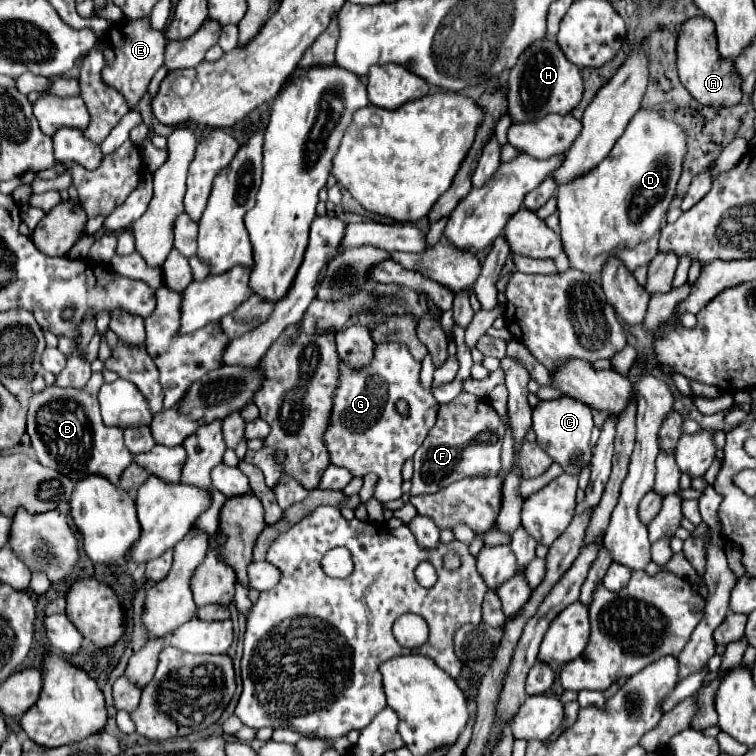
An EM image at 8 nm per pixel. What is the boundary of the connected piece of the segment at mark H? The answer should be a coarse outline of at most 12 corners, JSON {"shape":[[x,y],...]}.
{"shape":[[555,41],[527,47],[509,71],[513,123],[571,113],[579,67]]}

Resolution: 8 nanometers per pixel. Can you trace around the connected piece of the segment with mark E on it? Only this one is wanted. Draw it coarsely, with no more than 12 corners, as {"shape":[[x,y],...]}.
{"shape":[[149,19],[107,31],[117,59],[103,83],[135,109],[163,65],[165,35]]}

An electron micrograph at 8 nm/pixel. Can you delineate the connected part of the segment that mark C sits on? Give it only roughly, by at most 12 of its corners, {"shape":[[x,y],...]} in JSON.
{"shape":[[575,399],[533,409],[539,447],[579,477],[591,465],[591,407]]}

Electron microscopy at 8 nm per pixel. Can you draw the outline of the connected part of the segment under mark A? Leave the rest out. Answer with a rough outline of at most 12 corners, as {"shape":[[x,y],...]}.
{"shape":[[715,25],[679,29],[677,73],[703,105],[729,107],[741,79],[717,55]]}

